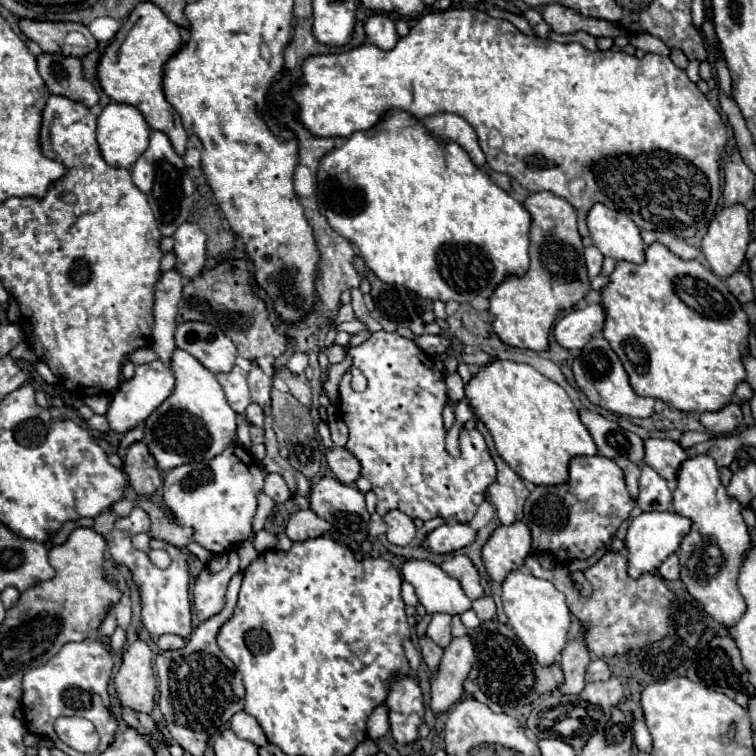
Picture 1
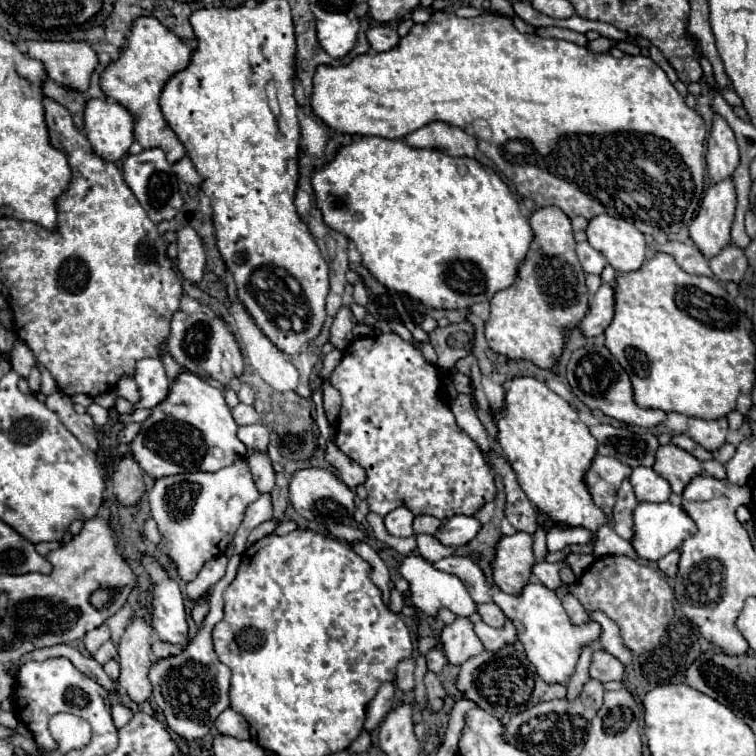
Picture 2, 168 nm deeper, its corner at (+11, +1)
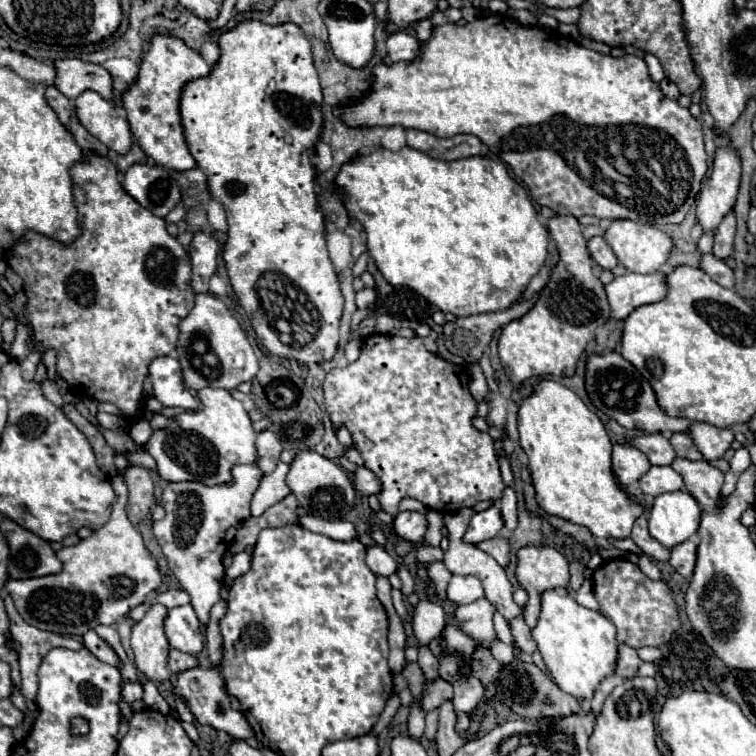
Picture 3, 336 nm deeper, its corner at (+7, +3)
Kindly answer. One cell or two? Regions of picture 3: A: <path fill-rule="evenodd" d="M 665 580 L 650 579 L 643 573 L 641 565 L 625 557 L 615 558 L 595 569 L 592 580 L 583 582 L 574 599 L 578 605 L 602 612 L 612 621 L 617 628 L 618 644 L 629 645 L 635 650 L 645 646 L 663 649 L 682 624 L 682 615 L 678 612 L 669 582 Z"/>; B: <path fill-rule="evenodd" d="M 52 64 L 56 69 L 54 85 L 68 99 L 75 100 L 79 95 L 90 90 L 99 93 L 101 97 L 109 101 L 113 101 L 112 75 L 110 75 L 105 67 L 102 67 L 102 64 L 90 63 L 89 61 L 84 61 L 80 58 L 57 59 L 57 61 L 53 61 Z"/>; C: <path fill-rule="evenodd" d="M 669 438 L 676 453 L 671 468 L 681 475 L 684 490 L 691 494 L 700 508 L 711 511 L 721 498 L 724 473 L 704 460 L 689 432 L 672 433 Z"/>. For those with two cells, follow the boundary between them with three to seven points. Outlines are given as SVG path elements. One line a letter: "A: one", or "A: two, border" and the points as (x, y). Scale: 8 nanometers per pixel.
A: two, border (591, 581), (593, 596), (601, 611)
B: one
C: two, border (676, 457), (682, 456), (685, 459), (703, 460)

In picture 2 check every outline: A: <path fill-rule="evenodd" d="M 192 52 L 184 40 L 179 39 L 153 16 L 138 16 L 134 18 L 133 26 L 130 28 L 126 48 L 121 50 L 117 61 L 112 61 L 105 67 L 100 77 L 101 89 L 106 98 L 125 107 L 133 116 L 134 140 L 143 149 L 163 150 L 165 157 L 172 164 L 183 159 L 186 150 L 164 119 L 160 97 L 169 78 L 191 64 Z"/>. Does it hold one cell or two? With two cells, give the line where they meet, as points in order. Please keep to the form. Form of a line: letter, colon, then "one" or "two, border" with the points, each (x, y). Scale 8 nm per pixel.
A: one

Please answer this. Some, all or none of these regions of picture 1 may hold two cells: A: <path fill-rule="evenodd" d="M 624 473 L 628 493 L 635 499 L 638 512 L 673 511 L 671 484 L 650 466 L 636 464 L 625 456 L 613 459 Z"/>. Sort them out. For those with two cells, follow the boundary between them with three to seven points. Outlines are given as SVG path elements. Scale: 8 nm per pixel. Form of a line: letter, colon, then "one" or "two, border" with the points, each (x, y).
A: two, border (641, 465), (637, 479), (638, 491), (636, 498)

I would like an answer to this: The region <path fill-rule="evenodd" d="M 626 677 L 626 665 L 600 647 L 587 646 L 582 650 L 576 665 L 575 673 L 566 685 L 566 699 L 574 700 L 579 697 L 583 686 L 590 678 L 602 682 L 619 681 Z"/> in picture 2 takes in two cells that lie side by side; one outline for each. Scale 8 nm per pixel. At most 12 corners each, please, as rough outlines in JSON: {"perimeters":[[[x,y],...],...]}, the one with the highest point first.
{"perimeters":[[[592,646],[584,647],[566,685],[566,699],[579,697],[590,680]],[[593,647],[590,678],[602,682],[626,677],[626,665]]]}

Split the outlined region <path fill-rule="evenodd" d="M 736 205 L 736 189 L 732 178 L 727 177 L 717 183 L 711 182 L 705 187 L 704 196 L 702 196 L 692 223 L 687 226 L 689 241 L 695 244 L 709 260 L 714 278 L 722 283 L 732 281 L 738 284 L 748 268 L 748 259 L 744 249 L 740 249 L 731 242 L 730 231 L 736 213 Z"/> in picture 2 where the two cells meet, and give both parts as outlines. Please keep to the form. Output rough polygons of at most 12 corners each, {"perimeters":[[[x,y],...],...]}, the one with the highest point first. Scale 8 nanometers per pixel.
{"perimeters":[[[727,177],[705,187],[687,226],[707,260],[731,243],[736,189]],[[733,242],[709,260],[718,282],[739,283],[748,268]]]}

